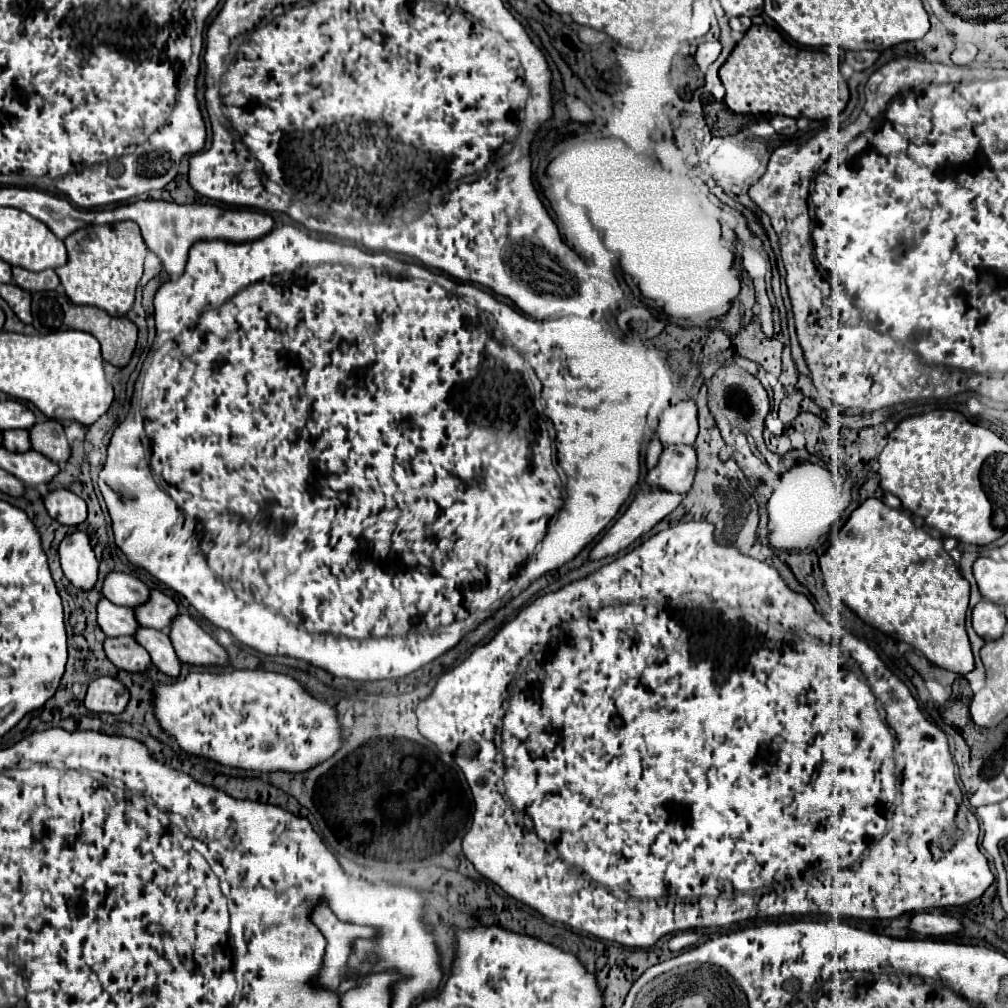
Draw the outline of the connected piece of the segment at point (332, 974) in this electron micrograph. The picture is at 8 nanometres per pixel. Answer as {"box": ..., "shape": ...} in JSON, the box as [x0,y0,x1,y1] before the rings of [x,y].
{"box":[313,906,375,989],"shape":[[[317,906],[313,912],[313,922],[327,938],[325,968],[321,971],[317,984],[324,988],[335,989],[341,982],[341,974],[347,972],[347,956],[351,954],[351,942],[355,938],[373,936],[375,930],[367,926],[353,926],[335,918],[327,906]]]}

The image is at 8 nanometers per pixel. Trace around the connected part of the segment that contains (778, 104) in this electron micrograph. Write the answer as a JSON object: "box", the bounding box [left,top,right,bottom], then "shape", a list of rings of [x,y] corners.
{"box":[719,26,849,120],"shape":[[[751,26],[741,42],[735,46],[727,62],[719,68],[719,78],[727,90],[725,104],[737,114],[781,114],[791,118],[811,118],[823,120],[831,116],[839,116],[839,112],[849,102],[849,86],[847,80],[839,72],[839,64],[821,50],[797,48],[783,40],[783,36],[771,26]]]}

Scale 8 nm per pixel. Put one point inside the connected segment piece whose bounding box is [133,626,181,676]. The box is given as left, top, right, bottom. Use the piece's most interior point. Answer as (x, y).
(156, 643)

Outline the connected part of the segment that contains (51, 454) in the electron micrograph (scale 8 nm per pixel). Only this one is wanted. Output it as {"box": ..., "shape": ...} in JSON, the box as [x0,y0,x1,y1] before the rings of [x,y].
{"box":[29,420,71,464],"shape":[[[45,420],[45,422],[37,422],[35,426],[31,426],[29,440],[31,440],[33,450],[45,454],[53,462],[63,464],[71,456],[65,430],[57,420]]]}

